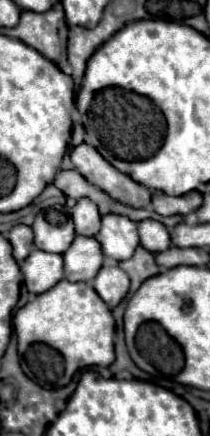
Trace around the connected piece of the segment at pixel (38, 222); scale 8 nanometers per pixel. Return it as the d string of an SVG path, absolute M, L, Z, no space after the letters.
M39 211L31 225L35 233L35 247L47 253L65 253L75 239L73 219L57 211Z

